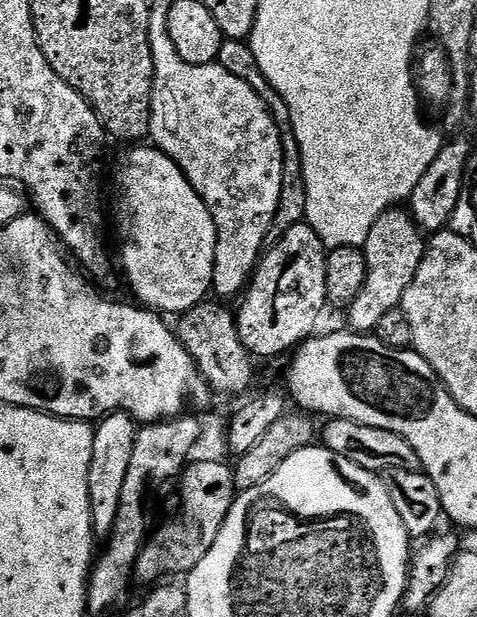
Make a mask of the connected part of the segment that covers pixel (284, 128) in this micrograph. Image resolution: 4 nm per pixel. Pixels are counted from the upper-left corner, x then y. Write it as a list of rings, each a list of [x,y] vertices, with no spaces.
[[[224,39],[219,59],[217,61],[229,74],[237,74],[241,82],[245,82],[260,98],[265,101],[271,110],[271,117],[277,122],[279,133],[283,139],[283,169],[281,170],[281,202],[279,209],[273,214],[271,231],[276,237],[283,236],[294,224],[304,223],[307,211],[305,210],[305,174],[303,173],[303,163],[301,162],[301,146],[297,146],[297,134],[293,134],[293,118],[289,114],[289,106],[277,94],[277,90],[261,74],[261,66],[257,66],[257,58],[253,58],[253,50],[247,40]]]

